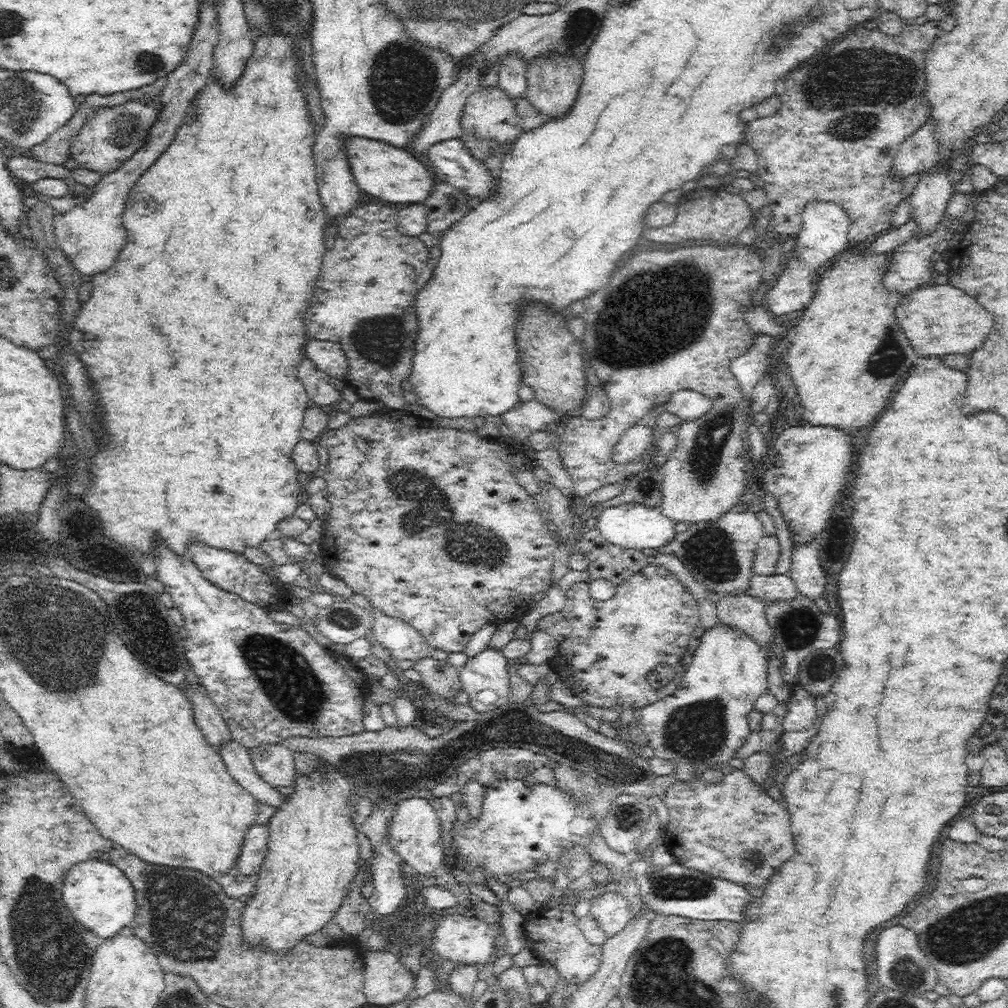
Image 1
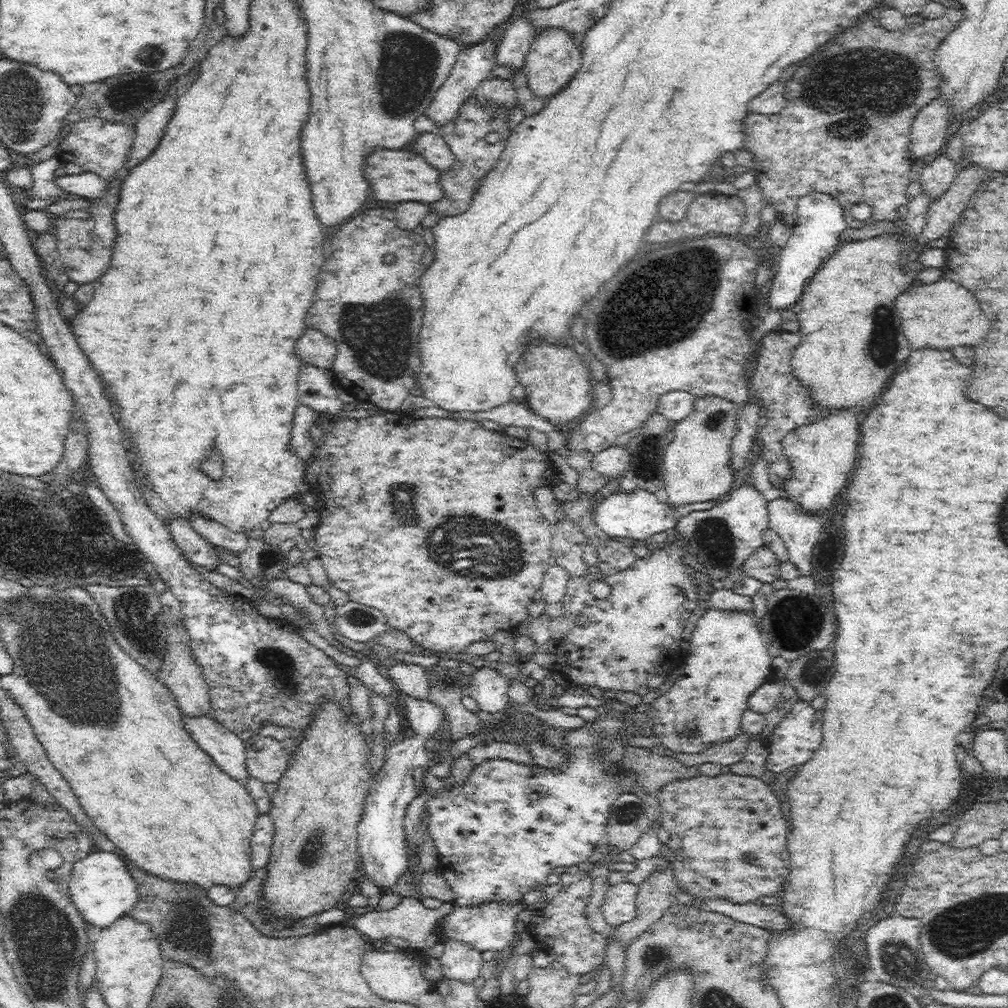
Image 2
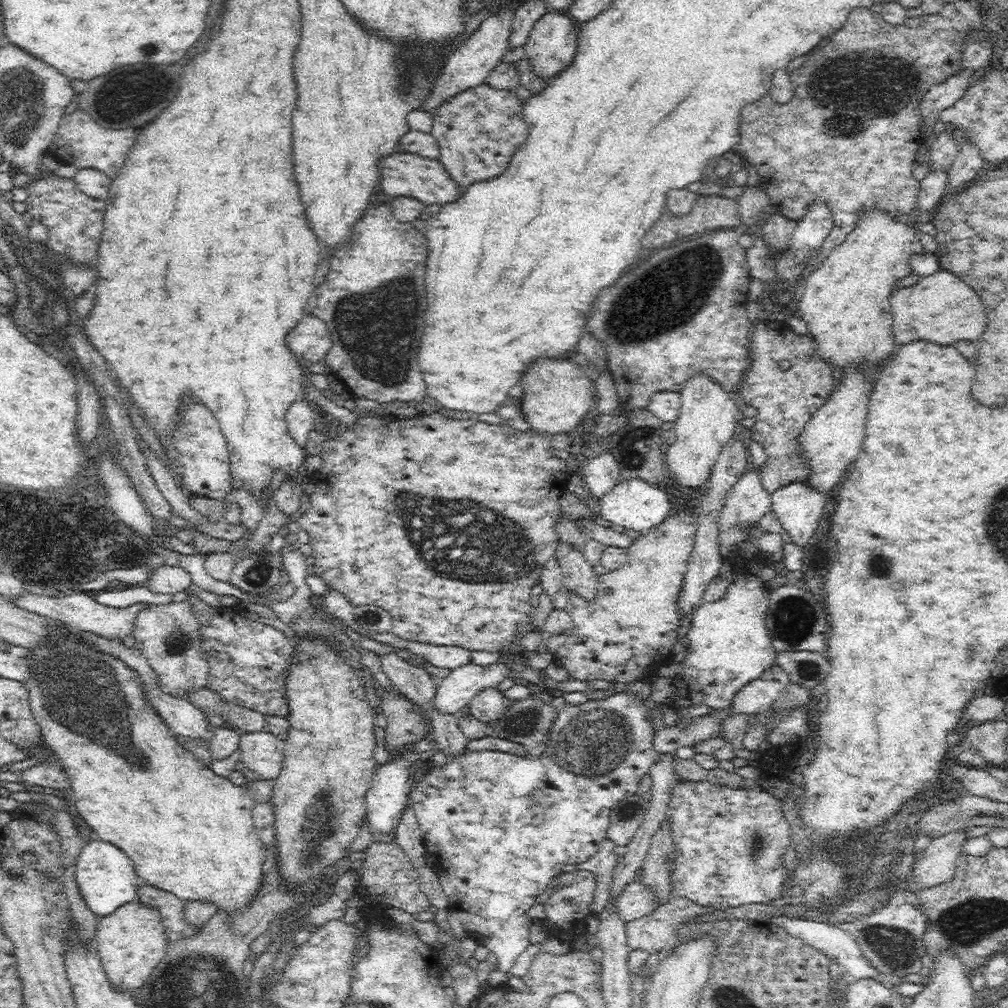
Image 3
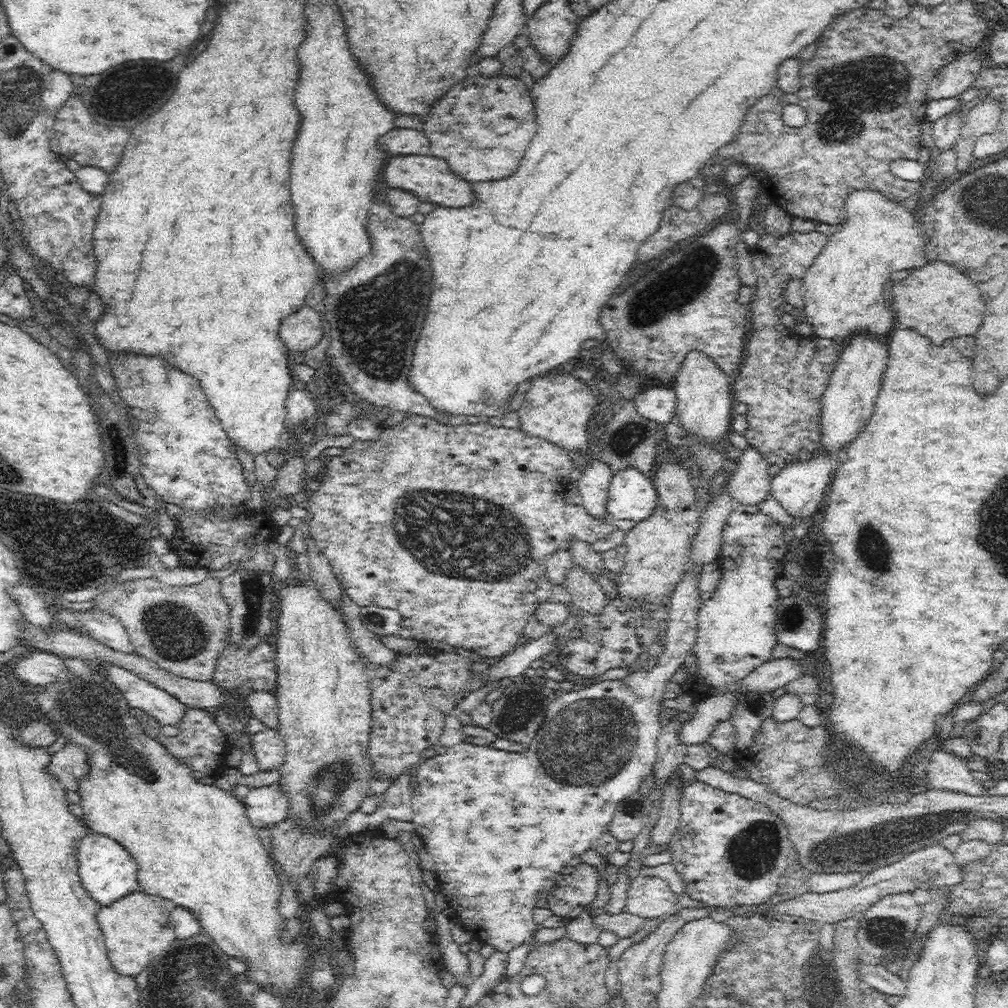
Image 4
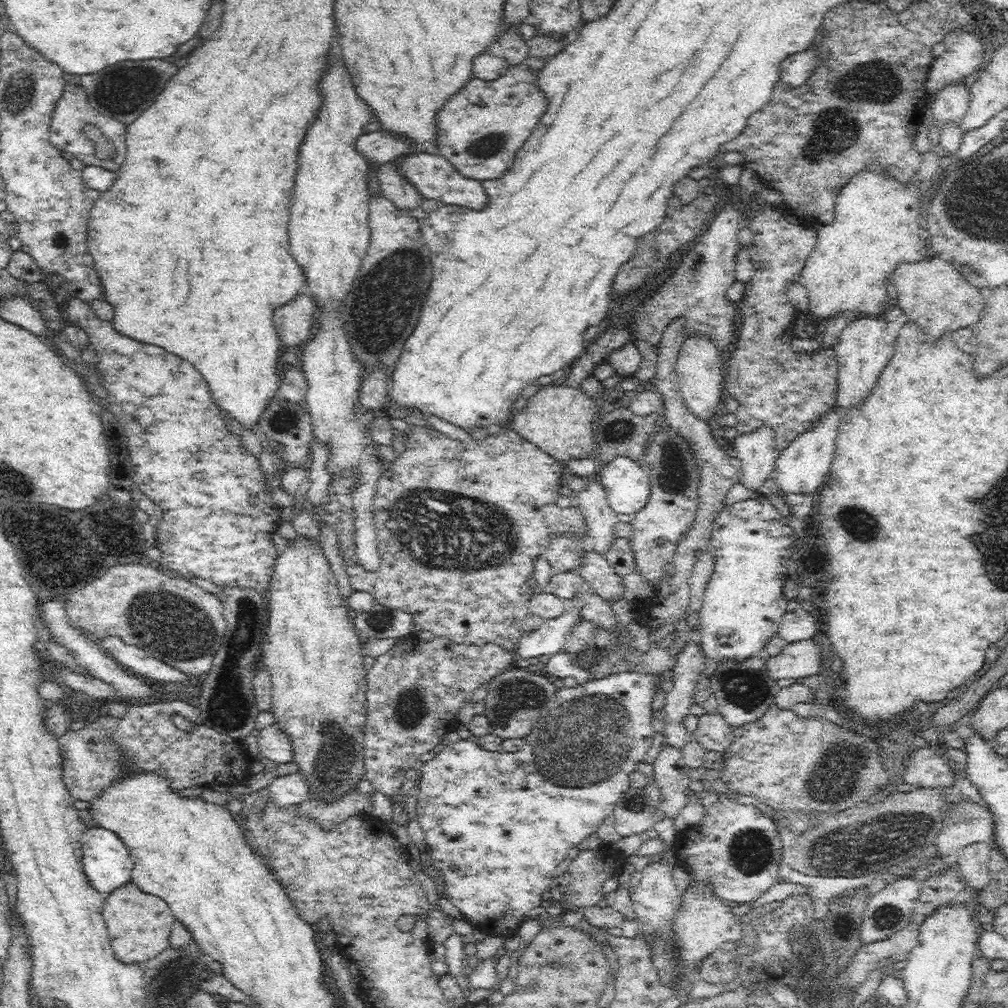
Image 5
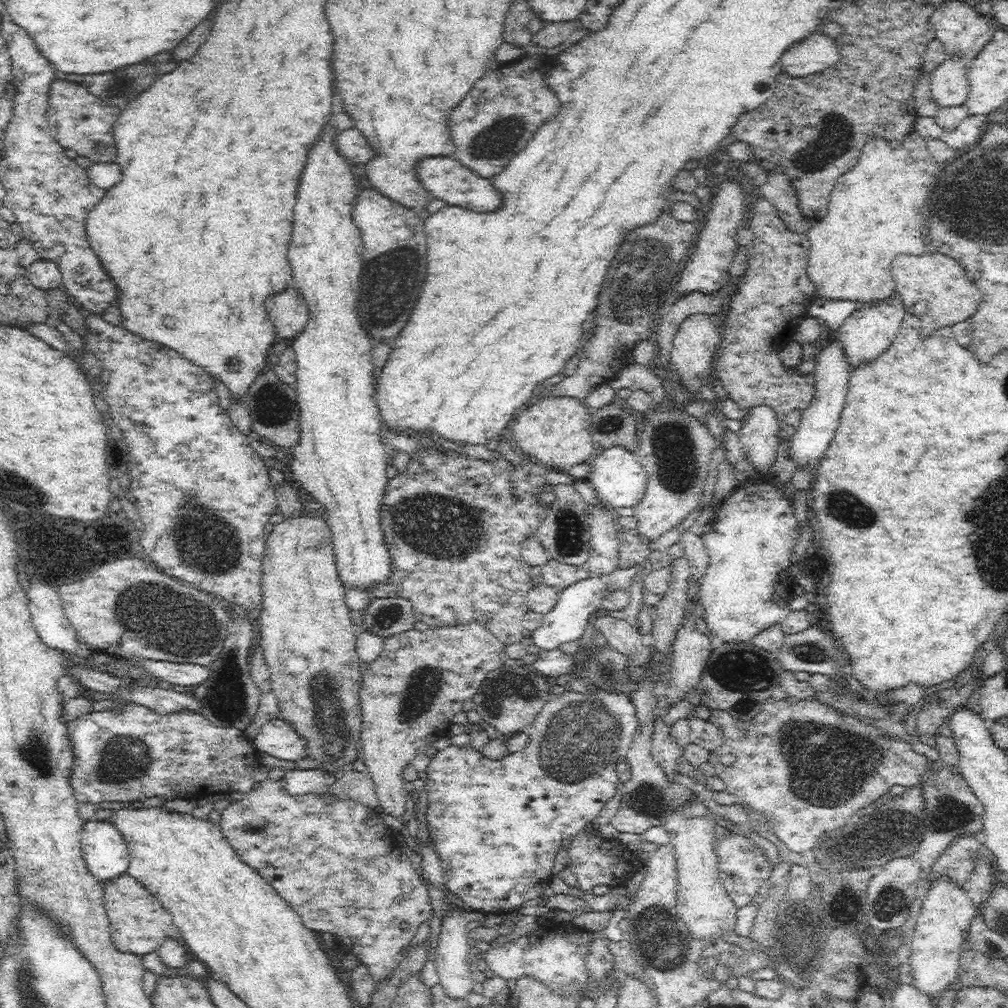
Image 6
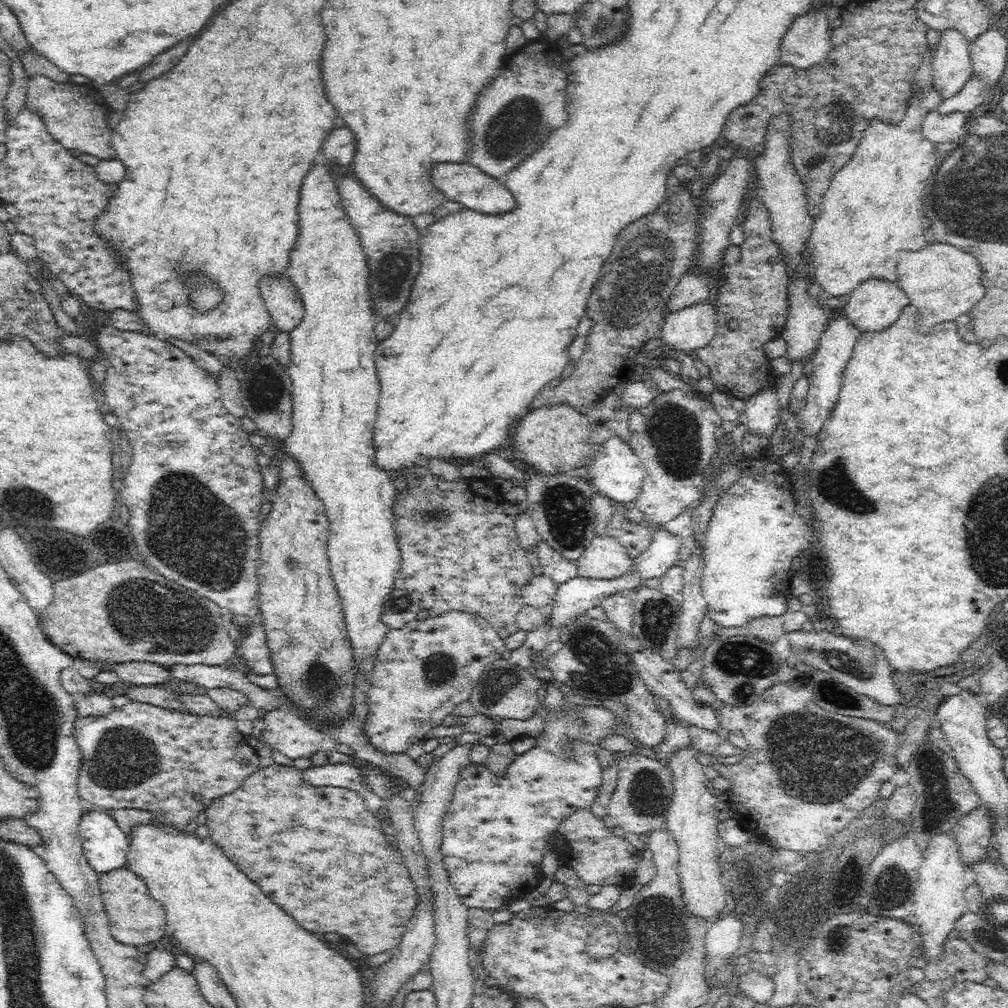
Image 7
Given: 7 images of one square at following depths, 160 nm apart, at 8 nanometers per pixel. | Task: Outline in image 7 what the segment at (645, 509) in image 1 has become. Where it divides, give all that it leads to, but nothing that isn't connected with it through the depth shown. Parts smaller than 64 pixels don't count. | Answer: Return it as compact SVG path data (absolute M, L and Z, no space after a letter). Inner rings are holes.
M616 435L610 436L598 447L596 455L587 467L589 469L588 479L594 483L599 493L607 495L611 500L631 504L641 491L645 477L643 464L629 443Z

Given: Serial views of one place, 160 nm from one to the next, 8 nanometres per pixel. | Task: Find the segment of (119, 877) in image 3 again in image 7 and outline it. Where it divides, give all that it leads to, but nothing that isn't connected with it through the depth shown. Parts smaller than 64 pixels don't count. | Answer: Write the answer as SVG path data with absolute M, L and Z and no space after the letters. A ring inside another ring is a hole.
M96 808L82 813L79 833L83 839L82 847L84 853L86 854L90 866L94 868L94 871L100 873L108 872L126 865L131 839L120 829L118 822L116 822L116 818L114 818L112 814L107 814L107 811Z

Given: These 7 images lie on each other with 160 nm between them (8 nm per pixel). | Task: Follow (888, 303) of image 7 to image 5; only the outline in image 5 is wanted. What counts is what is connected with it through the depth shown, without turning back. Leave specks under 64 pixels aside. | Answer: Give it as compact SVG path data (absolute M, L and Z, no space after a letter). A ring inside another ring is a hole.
M897 306L894 310L888 308L884 314L856 317L846 325L833 346L839 364L838 405L842 405L846 410L846 406L859 400L858 396L866 396L868 388L874 386L874 380L890 360L900 329L908 321L909 316Z

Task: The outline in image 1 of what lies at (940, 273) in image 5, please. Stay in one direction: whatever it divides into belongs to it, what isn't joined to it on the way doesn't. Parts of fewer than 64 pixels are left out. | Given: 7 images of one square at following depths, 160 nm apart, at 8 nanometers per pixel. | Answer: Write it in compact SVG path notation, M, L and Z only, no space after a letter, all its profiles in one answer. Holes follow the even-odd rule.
M935 284L926 288L918 287L908 300L896 306L896 316L904 326L914 350L918 354L956 354L956 352L972 352L980 348L986 336L992 330L992 316L986 308L982 308L974 298L970 298L964 290L950 284Z

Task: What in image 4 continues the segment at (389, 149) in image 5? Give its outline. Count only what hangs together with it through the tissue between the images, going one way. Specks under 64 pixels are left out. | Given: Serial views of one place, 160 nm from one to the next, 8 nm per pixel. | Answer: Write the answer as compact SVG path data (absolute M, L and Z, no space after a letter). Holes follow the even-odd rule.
M394 128L378 138L378 146L388 156L428 154L429 140L421 128Z

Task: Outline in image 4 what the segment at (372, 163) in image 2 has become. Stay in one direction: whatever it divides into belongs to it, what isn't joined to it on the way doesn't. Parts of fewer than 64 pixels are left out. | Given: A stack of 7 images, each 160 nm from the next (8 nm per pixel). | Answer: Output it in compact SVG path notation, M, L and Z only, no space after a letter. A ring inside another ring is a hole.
M416 154L416 156L398 156L392 158L386 166L386 180L390 186L400 186L404 190L416 192L420 200L430 200L440 206L470 206L477 196L470 181L462 180L450 169L449 164L432 154Z

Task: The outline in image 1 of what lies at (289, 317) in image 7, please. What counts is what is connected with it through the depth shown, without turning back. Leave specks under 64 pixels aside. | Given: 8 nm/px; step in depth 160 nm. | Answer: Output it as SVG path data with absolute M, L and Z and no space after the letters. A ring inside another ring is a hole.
M308 338L304 348L304 358L310 359L316 367L330 377L342 378L347 372L346 355L336 341Z

